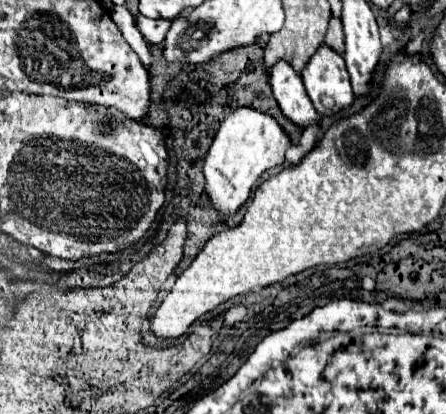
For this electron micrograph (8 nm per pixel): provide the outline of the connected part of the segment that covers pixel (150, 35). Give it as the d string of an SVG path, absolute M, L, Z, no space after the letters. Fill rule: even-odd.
M136 14L134 26L140 30L140 34L144 36L148 46L158 46L162 42L166 28L170 26L170 20L152 20L152 18L146 18L142 14Z

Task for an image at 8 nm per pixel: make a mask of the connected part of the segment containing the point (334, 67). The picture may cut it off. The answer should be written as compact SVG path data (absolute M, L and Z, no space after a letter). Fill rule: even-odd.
M324 46L318 48L318 52L310 58L306 68L302 70L302 82L320 116L338 114L340 110L352 106L354 102L344 58L330 48L324 48ZM322 96L332 96L336 106L332 110L326 110L320 102Z

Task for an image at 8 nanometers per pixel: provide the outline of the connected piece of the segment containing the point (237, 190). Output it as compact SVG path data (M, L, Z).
M238 108L218 128L206 156L204 156L204 192L210 206L220 216L232 216L248 200L256 180L270 168L284 162L284 152L290 146L290 138L280 124L254 108Z

